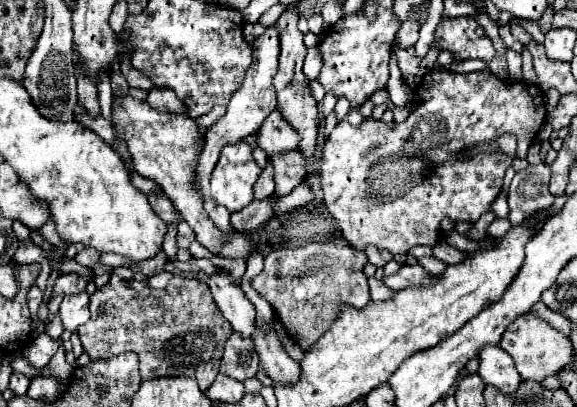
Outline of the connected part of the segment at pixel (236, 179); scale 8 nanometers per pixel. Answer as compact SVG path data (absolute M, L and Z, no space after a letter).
M245 140L227 144L213 170L211 196L229 212L237 212L253 202L253 184L257 182L261 168L251 152L253 148Z

